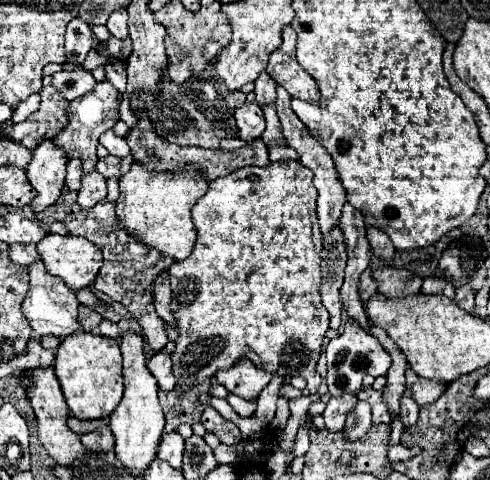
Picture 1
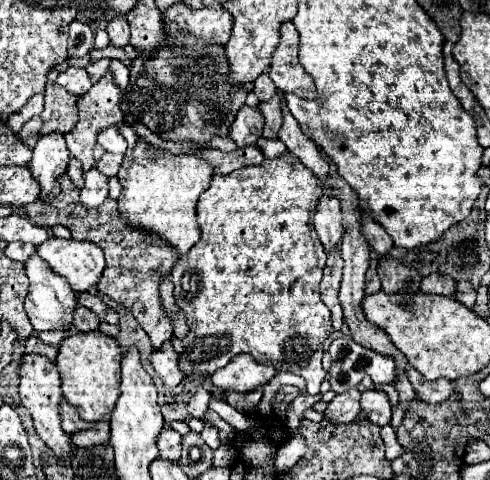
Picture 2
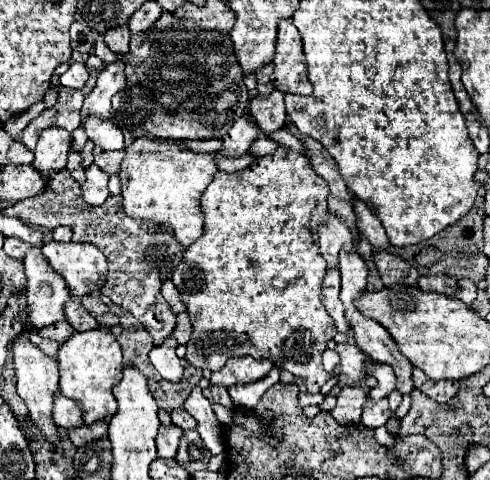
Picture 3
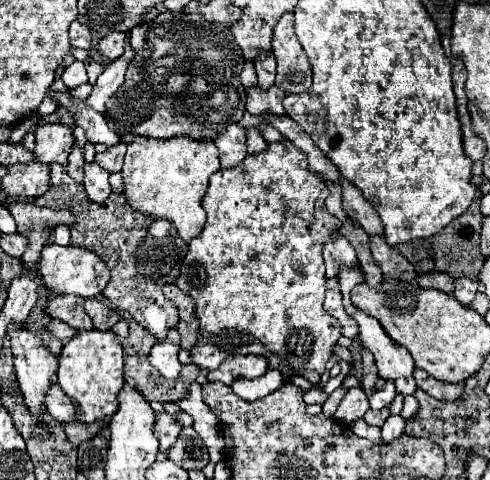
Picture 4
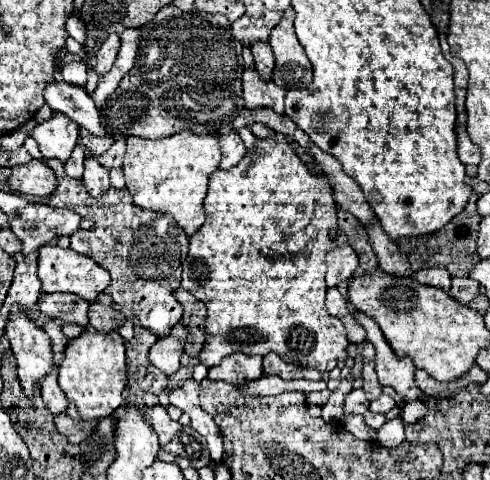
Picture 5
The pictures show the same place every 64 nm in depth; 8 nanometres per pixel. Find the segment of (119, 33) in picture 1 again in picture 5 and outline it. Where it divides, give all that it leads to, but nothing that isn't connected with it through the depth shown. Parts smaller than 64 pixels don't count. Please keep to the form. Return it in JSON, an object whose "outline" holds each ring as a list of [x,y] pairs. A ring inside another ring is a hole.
{"outline":[[[110,34],[106,38],[106,42],[98,48],[98,52],[96,52],[96,64],[94,64],[94,72],[98,76],[104,76],[112,68],[114,60],[116,60],[118,48],[120,48],[120,40],[118,40],[116,34]]]}

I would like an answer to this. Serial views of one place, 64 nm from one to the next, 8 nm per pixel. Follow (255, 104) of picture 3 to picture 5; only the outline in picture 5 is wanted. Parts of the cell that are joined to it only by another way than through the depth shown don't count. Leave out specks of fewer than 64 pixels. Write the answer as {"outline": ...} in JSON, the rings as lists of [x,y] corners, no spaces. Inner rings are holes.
{"outline":[[[244,68],[242,72],[242,98],[246,108],[270,106],[274,112],[284,112],[286,90],[276,86],[272,80],[258,76],[256,68]]]}

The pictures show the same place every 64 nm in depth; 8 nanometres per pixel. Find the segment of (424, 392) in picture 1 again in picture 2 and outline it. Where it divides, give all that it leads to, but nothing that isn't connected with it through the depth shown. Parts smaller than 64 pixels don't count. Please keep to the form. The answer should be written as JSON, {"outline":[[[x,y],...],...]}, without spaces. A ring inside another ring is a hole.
{"outline":[[[408,366],[408,378],[412,380],[412,386],[416,390],[416,396],[428,404],[438,404],[450,398],[450,394],[454,392],[454,382],[440,378],[440,380],[426,380],[416,368]]]}

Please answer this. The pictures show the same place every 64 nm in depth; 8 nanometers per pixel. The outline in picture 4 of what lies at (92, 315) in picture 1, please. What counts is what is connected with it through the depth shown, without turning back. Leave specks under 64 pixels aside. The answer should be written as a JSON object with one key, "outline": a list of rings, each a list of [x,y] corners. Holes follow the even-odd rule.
{"outline":[[[58,294],[44,304],[44,310],[50,318],[58,318],[80,332],[92,328],[92,322],[84,310],[84,298],[80,298],[80,296]]]}

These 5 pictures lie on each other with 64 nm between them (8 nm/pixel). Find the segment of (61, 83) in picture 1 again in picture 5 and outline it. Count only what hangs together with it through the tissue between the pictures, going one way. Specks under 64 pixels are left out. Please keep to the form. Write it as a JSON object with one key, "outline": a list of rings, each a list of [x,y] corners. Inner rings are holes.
{"outline":[[[68,62],[62,68],[62,76],[64,80],[68,80],[70,84],[86,84],[86,64],[84,62]]]}

